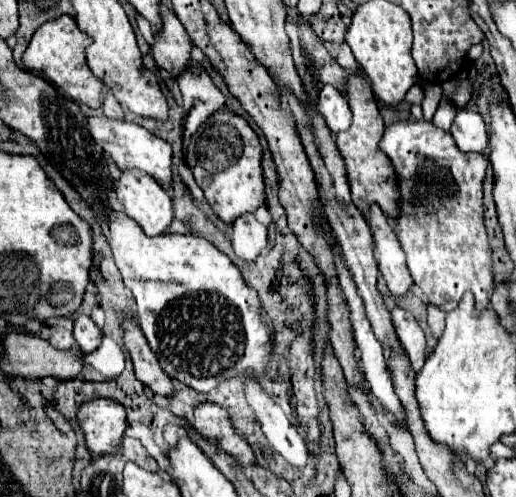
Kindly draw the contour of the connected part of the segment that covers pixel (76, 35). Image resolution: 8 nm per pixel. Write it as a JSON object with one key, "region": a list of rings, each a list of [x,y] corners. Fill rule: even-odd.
{"region":[[[61,16],[53,22],[43,24],[43,28],[37,28],[35,36],[31,38],[23,54],[23,66],[25,70],[53,82],[57,88],[67,92],[75,102],[87,104],[89,108],[99,108],[103,82],[93,76],[93,72],[85,62],[85,50],[89,44],[91,44],[91,36],[81,32],[71,16]]]}

